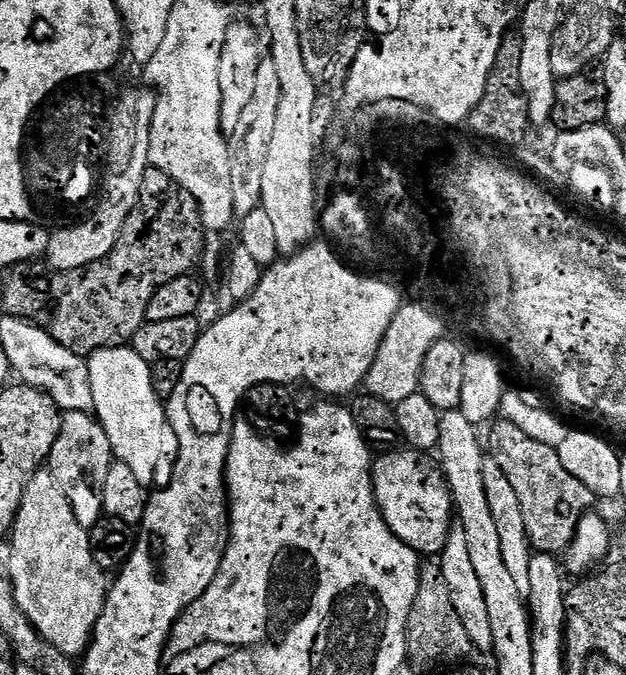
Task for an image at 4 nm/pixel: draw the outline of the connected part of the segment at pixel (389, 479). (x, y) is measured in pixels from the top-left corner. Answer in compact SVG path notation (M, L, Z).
M419 450L377 455L372 466L372 489L382 518L393 534L421 557L439 557L450 539L450 528L454 526L452 495L439 463Z

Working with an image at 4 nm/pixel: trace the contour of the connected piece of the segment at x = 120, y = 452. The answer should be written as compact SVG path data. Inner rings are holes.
M130 346L104 347L87 357L90 370L90 390L94 394L93 413L110 438L113 457L121 464L130 467L138 482L151 487L166 452L166 438L170 436L167 409L163 399L157 396L151 380L151 365L139 357Z

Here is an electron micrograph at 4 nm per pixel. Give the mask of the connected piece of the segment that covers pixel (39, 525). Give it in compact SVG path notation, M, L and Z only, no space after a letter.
M41 470L30 478L26 494L12 524L12 553L8 556L6 575L12 582L18 606L46 642L58 646L62 654L83 657L92 642L92 632L104 612L110 580L98 566L92 553L89 529L74 518L74 510L54 482L51 472Z

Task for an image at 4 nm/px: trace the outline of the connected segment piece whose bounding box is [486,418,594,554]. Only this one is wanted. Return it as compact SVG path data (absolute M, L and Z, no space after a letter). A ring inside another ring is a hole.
M500 418L488 430L488 436L486 432L487 451L490 453L491 459L496 460L498 466L502 466L502 474L506 474L514 494L518 497L518 506L522 506L522 522L526 522L529 545L537 553L567 553L582 518L593 511L592 491L586 486L582 486L582 482L578 482L578 478L574 478L574 474L570 474L566 470L566 466L562 466L562 458L557 449L546 446L542 442L534 442L534 438L530 438L530 434L524 433L523 430L518 430L518 426L514 426L514 422Z

